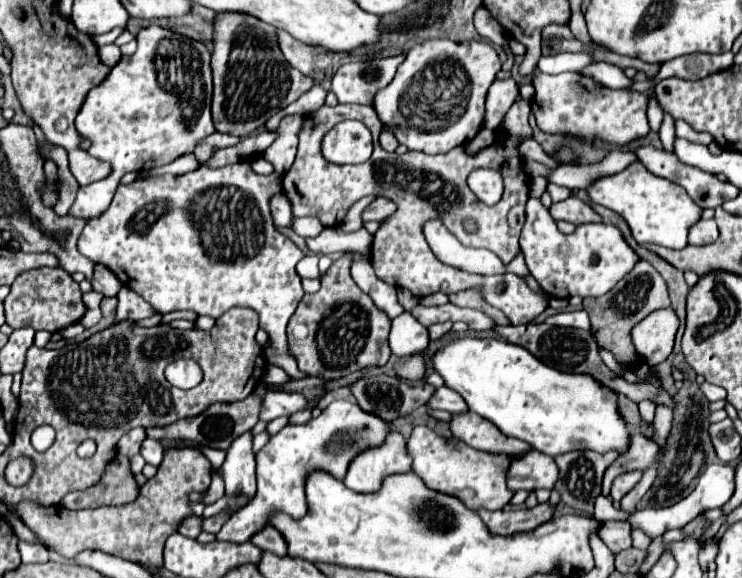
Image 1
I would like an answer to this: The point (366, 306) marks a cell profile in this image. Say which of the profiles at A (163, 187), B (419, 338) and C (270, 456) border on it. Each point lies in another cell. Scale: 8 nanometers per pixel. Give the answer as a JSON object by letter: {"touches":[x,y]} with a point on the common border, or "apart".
{"A":{"touches":[287,336]},"B":{"touches":[388,340]},"C":{"touches":[300,424]}}

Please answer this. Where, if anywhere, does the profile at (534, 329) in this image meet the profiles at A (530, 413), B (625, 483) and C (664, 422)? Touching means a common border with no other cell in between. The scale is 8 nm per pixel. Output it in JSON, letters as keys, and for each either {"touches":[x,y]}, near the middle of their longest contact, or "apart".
{"A":{"touches":[552,366]},"B":"apart","C":{"touches":[664,403]}}

